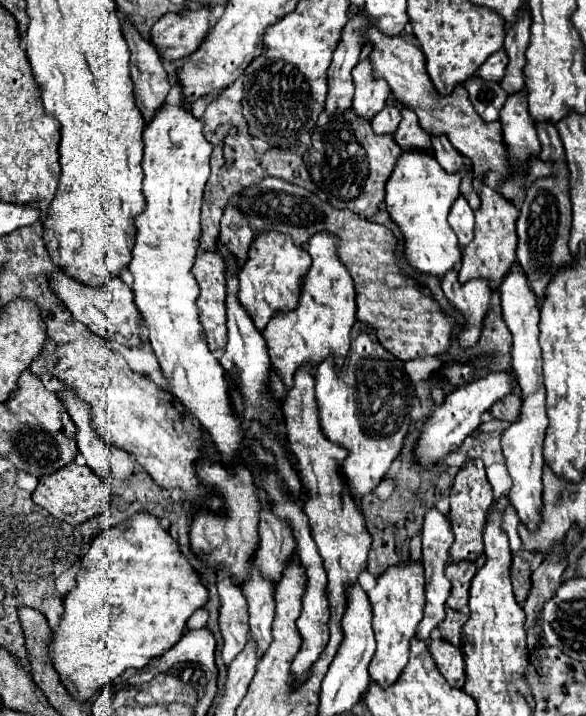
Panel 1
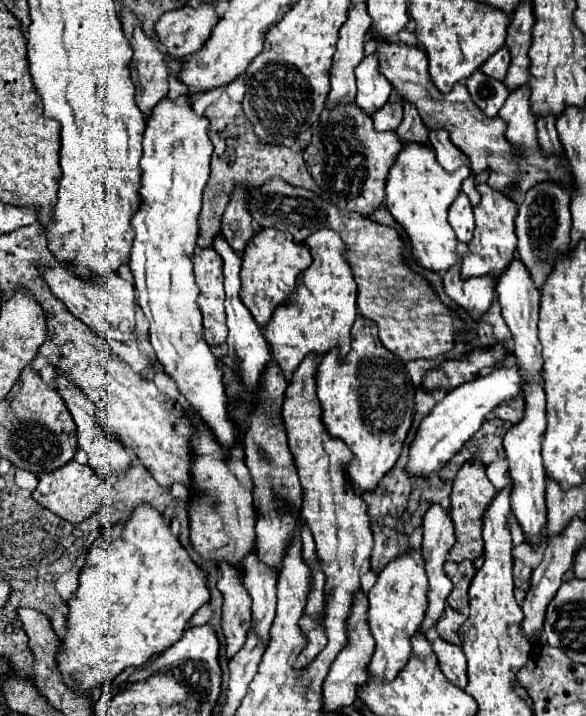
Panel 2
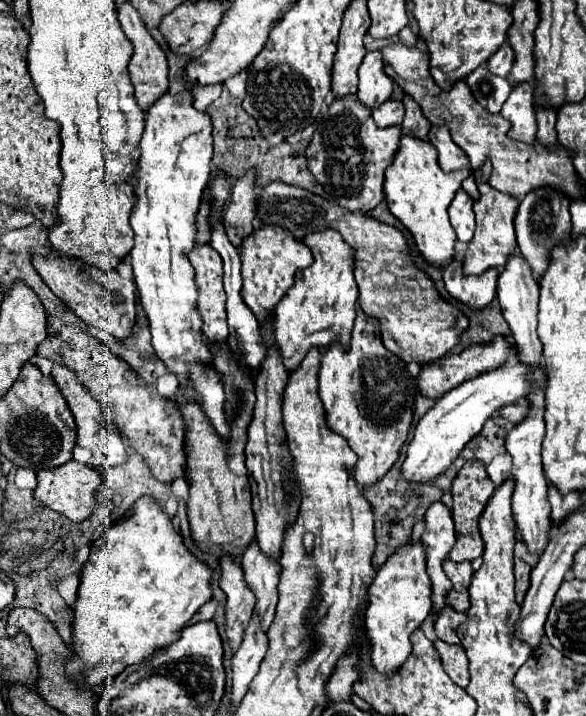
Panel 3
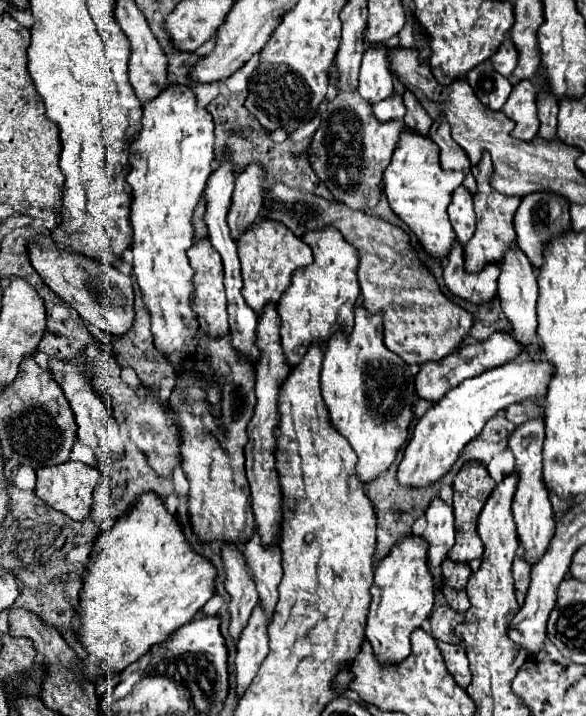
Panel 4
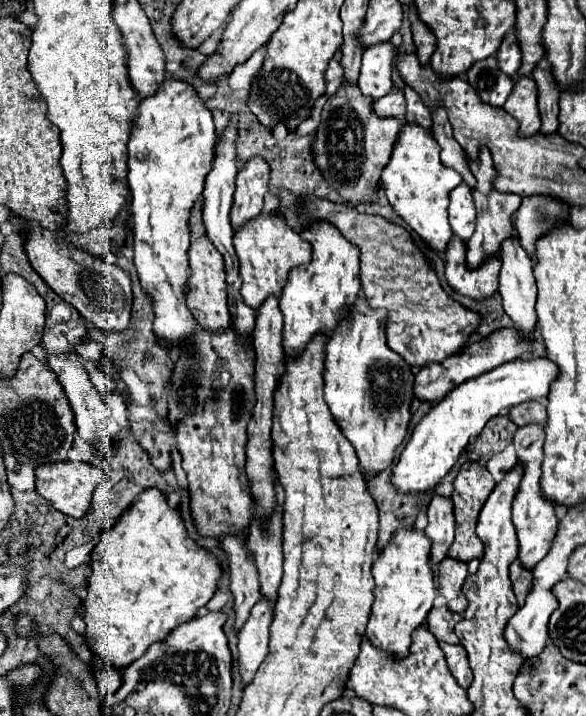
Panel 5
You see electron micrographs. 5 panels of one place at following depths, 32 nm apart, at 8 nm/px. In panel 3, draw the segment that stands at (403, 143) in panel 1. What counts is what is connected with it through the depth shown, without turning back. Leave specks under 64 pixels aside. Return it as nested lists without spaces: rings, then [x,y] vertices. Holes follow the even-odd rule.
[[[404,96],[404,108],[406,108],[406,114],[404,114],[404,122],[400,126],[402,136],[412,136],[412,138],[426,140],[430,124],[428,124],[428,120],[424,120],[424,114],[416,108],[416,102],[408,100],[408,96]]]

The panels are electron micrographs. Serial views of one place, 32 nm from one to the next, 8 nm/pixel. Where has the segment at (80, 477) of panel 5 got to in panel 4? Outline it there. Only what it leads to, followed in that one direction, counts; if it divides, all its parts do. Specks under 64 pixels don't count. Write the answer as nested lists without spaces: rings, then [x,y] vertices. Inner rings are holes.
[[[64,462],[60,466],[52,466],[52,468],[42,468],[36,472],[38,474],[38,482],[36,482],[36,496],[40,500],[44,500],[50,508],[66,514],[68,518],[80,522],[84,520],[90,510],[92,510],[92,492],[94,488],[102,482],[102,472],[96,466],[86,466],[82,462]]]

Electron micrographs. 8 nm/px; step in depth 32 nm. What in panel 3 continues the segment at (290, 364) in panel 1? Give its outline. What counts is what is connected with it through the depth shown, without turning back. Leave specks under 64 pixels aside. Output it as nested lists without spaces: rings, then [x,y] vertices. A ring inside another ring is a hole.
[[[336,230],[312,232],[302,242],[312,250],[314,262],[296,274],[296,284],[292,286],[292,292],[288,292],[284,302],[280,300],[272,320],[274,344],[280,350],[280,360],[288,372],[300,366],[300,362],[312,348],[326,350],[334,342],[340,342],[344,350],[350,348],[348,342],[356,318],[356,300],[358,300],[352,248],[348,248],[340,232]]]

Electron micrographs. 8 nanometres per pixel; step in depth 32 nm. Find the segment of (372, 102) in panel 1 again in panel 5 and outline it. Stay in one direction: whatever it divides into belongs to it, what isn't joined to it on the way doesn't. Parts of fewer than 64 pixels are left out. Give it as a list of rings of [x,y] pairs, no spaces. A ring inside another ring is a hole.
[[[388,42],[374,44],[364,50],[360,68],[360,92],[372,100],[386,96],[392,90],[392,62],[396,48]]]

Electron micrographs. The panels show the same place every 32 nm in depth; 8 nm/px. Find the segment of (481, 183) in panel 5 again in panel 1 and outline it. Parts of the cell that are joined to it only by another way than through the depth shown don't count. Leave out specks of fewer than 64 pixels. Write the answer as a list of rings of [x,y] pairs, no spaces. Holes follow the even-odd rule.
[[[474,178],[474,190],[482,200],[480,210],[476,212],[476,232],[474,240],[464,248],[462,254],[462,266],[458,272],[458,282],[466,284],[468,280],[482,278],[488,282],[490,290],[498,292],[498,286],[508,276],[510,268],[516,262],[516,220],[520,216],[518,208],[504,200],[496,190],[488,188],[486,184],[478,184],[478,178]]]

